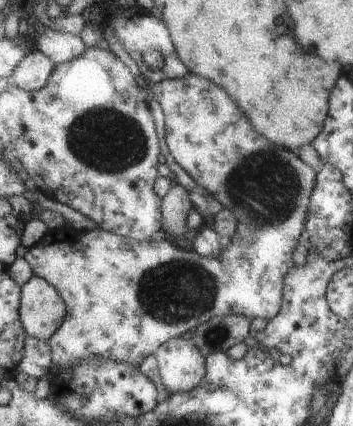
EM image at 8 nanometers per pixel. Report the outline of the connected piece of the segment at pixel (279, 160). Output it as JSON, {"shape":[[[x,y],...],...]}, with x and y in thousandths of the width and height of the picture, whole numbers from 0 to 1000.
{"shape":[[[533,174],[521,183],[476,185],[439,195],[431,216],[436,230],[459,249],[467,270],[467,324],[476,352],[501,378],[501,385],[516,397],[524,397],[524,404],[589,451],[589,462],[609,481],[646,486],[666,502],[674,516],[671,542],[654,556],[646,580],[632,577],[632,585],[615,599],[572,601],[547,577],[538,582],[501,577],[484,566],[484,559],[445,556],[428,566],[388,566],[306,545],[283,533],[235,545],[198,531],[136,540],[102,573],[76,585],[68,606],[85,620],[93,643],[127,653],[139,664],[159,671],[190,711],[190,742],[181,761],[136,798],[150,822],[153,864],[195,866],[204,857],[232,847],[283,847],[289,854],[300,847],[329,847],[394,862],[414,836],[436,833],[450,822],[453,810],[470,808],[484,793],[499,793],[521,784],[521,779],[550,779],[567,763],[609,742],[697,739],[711,749],[748,746],[756,756],[765,756],[799,725],[807,678],[805,650],[833,622],[827,592],[833,592],[833,582],[841,585],[847,577],[850,552],[864,538],[870,493],[898,430],[901,397],[884,394],[873,380],[861,380],[839,352],[805,340],[785,340],[771,329],[748,324],[742,315],[720,310],[714,286],[697,272],[680,272],[680,268],[697,268],[697,263],[680,249],[669,249],[669,235],[635,207],[623,207],[618,197],[606,197],[589,183],[572,183],[572,178],[555,178],[555,174]]]}

